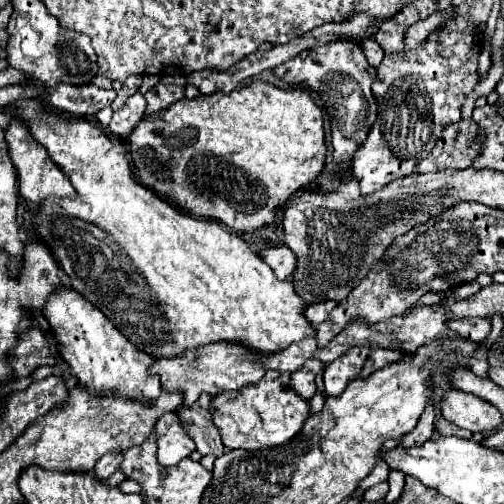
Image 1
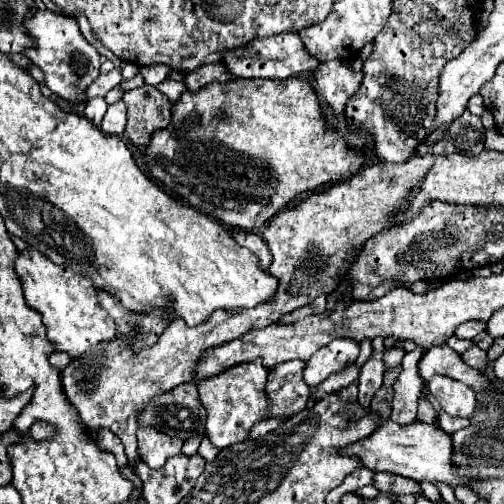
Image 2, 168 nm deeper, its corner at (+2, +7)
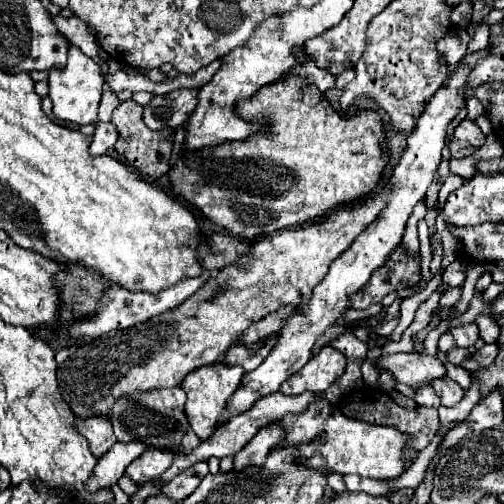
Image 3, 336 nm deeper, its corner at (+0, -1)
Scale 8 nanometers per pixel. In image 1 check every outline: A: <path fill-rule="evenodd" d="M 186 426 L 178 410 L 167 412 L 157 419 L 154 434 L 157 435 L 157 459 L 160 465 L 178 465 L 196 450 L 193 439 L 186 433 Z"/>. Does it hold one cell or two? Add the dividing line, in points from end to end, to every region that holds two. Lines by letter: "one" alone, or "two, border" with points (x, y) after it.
A: one

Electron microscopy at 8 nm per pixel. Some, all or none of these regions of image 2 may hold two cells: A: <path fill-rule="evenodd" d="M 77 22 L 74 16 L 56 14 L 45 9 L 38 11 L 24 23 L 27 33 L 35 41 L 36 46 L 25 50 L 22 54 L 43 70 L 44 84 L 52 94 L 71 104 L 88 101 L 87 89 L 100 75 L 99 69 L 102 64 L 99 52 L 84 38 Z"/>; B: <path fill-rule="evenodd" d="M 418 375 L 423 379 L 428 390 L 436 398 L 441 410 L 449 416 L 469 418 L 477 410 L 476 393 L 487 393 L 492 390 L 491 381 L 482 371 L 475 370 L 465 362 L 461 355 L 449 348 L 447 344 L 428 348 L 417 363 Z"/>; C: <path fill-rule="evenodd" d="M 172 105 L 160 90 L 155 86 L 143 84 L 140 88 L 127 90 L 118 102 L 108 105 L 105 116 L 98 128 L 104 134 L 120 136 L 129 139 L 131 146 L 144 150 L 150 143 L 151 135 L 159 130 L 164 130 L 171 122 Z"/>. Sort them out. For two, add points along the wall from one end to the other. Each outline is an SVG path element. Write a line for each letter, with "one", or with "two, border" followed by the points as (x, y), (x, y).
A: one
B: two, border (425, 382), (436, 374), (447, 375), (463, 381), (476, 392)
C: two, border (120, 100), (126, 106), (124, 135)

